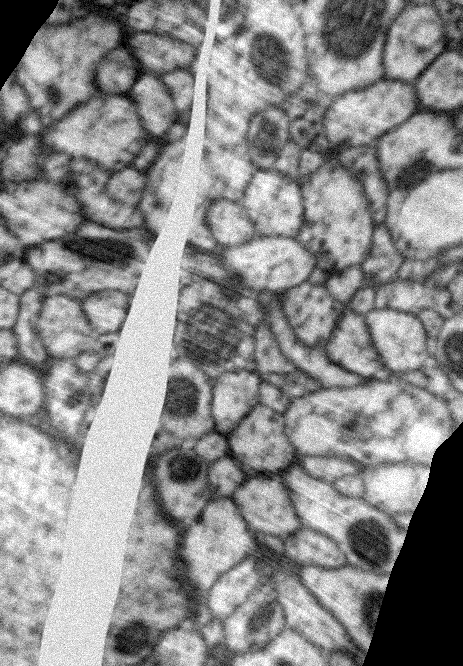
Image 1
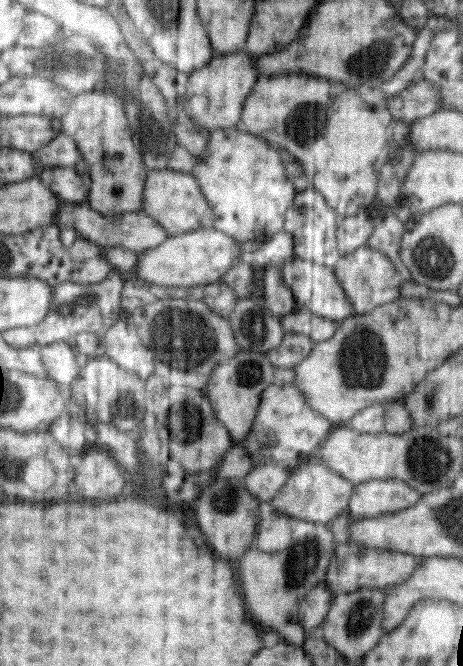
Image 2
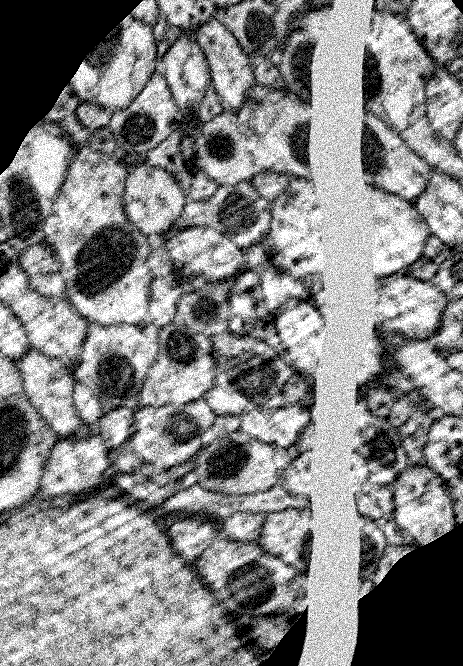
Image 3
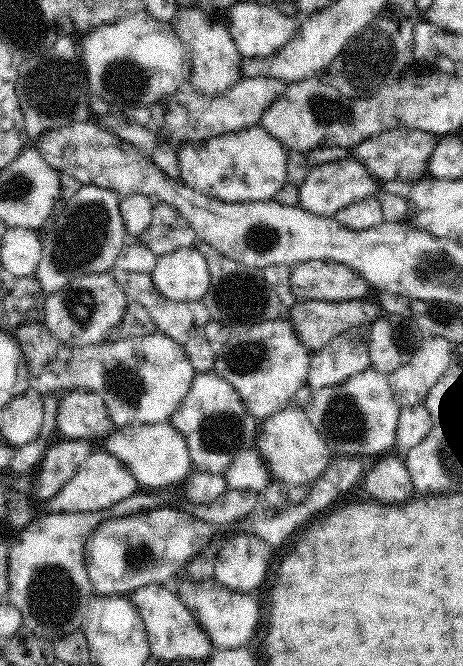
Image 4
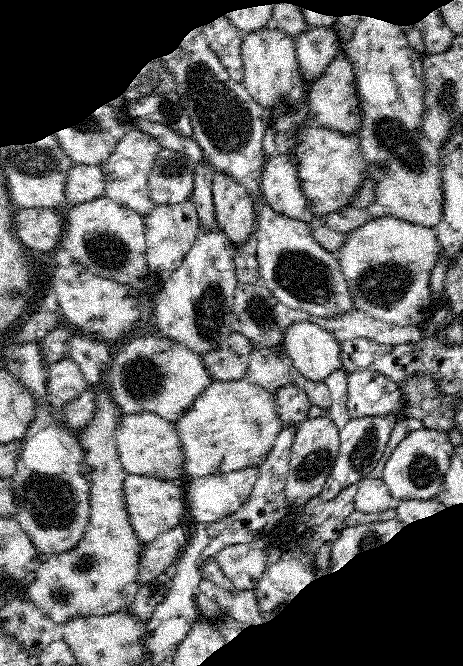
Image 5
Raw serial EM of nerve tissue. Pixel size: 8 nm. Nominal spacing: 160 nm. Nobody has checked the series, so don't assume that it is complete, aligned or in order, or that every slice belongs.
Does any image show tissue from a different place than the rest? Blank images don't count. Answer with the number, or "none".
none

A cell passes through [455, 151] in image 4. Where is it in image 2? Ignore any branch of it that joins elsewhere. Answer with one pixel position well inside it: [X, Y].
[61, 153]

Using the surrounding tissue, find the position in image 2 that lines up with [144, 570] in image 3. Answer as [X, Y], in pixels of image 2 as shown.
[93, 538]

